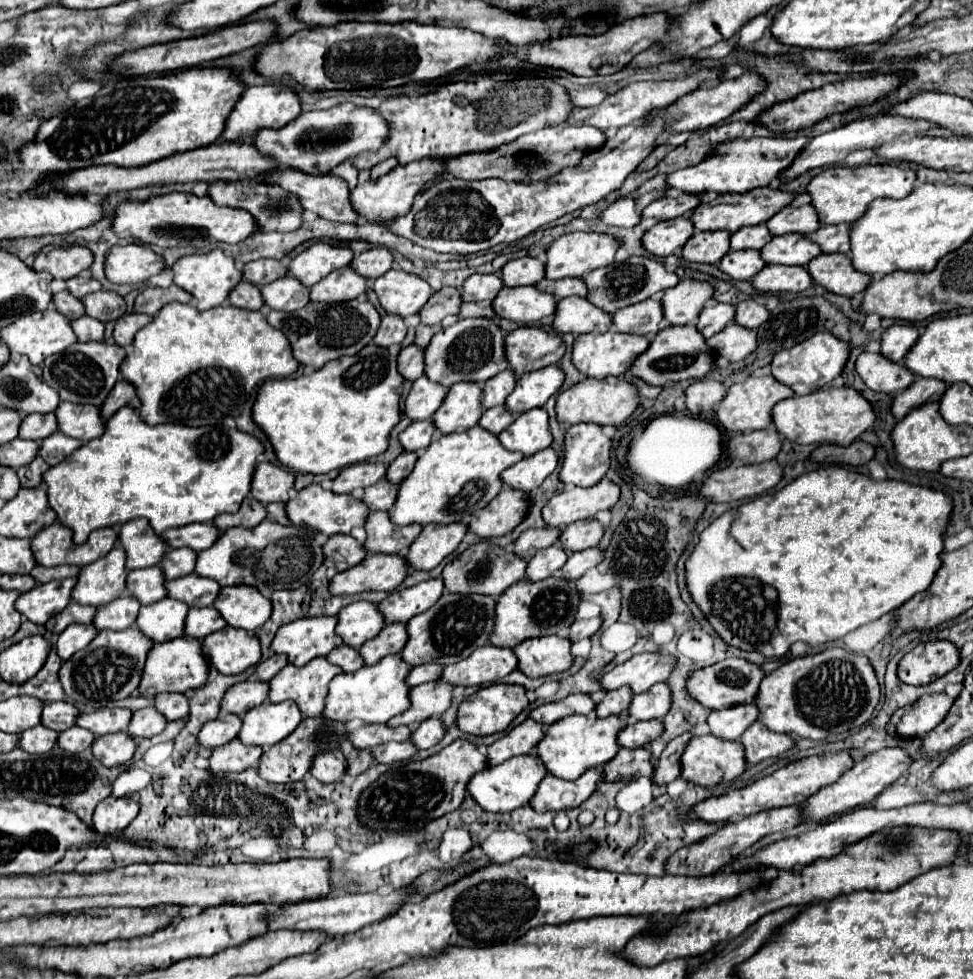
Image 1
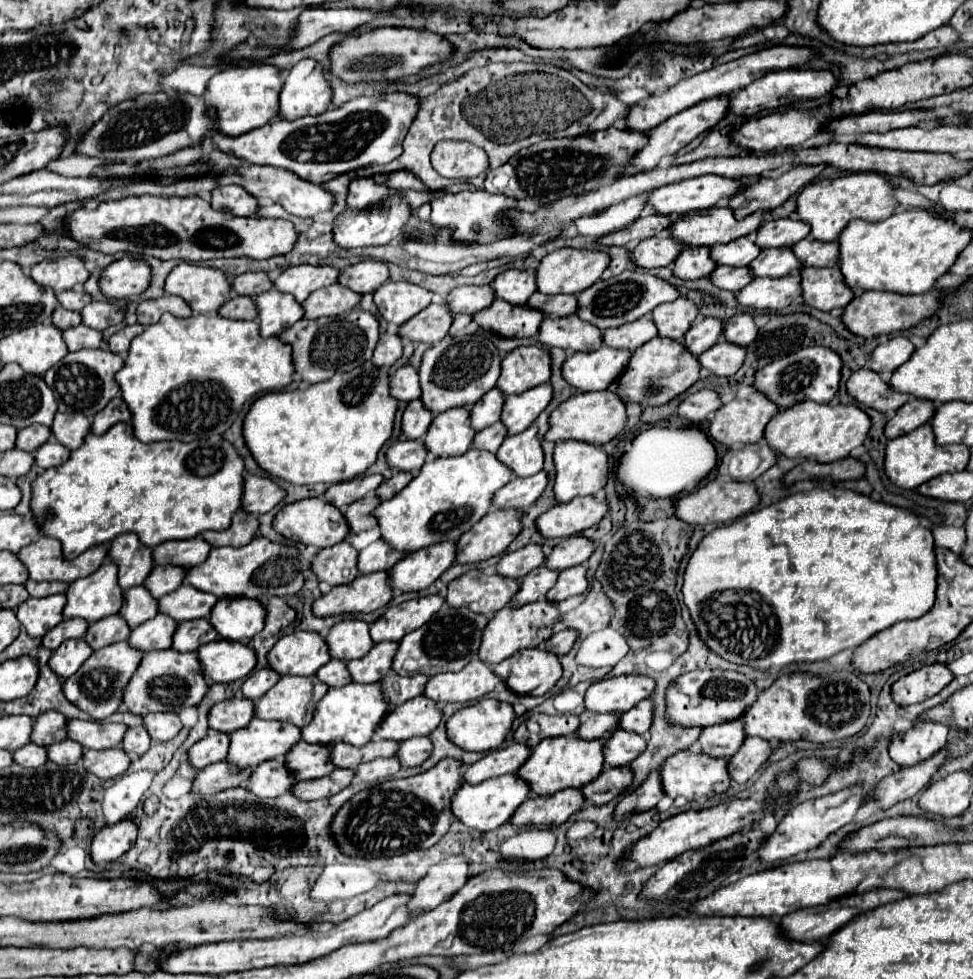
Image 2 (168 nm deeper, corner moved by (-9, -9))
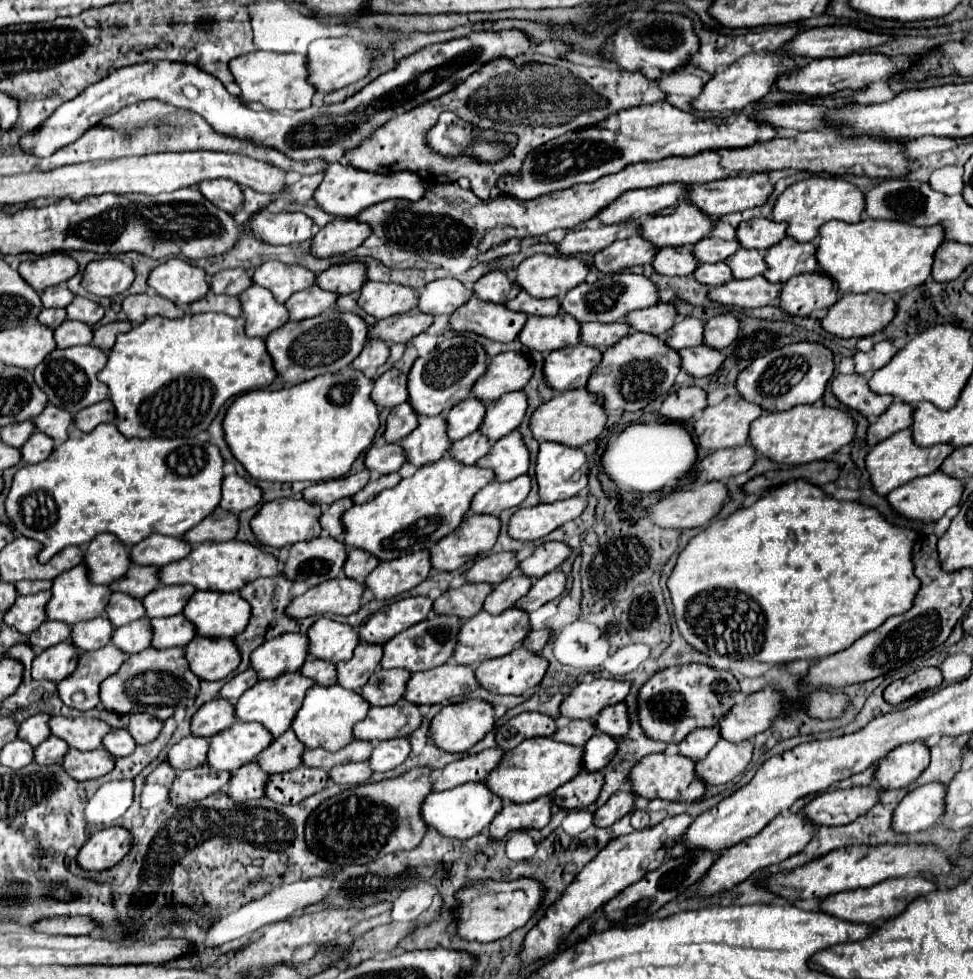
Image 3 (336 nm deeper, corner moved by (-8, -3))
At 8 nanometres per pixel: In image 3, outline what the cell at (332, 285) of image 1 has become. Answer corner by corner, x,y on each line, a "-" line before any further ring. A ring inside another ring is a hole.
311,286
307,290
295,292
285,306
289,308
289,318
291,320
305,320
305,318
313,318
325,310
333,310
337,306
337,292
329,292
323,288

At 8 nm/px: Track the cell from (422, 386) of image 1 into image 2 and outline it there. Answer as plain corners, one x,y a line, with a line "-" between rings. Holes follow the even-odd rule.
412,400
402,414
400,428
402,428
402,434
406,436
406,440
420,440
426,436
430,422
432,422
432,414
428,410
424,410
422,402

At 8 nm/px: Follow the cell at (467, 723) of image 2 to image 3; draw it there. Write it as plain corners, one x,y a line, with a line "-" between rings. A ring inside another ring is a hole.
463,700
443,706
431,720
429,736
447,752
469,752
495,726
495,708
485,700

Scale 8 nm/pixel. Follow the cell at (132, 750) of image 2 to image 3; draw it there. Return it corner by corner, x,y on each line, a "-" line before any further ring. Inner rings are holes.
119,728
119,730
111,730
107,736
105,736
105,742
103,746
115,756
115,758
121,758
121,756
129,756
133,750
135,750
135,740
133,736
129,734
127,728

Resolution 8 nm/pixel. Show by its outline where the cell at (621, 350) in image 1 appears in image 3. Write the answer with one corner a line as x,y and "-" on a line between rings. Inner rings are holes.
583,342
549,352
545,356
543,368
547,384
557,392
585,388
593,368
597,368
597,364
601,362
601,356
603,352
599,348
587,346

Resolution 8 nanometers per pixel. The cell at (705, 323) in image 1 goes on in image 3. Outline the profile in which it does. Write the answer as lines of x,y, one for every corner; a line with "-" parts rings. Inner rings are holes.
683,318
679,320
673,330
669,330
669,334
665,336
665,342
675,348
675,350
683,350
689,346
701,346
703,344
703,328
705,322
699,318

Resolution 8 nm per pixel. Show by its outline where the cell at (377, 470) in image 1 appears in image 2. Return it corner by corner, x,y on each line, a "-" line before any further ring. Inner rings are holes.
362,476
362,478
354,478
354,480
348,480
348,482
338,482
338,484
332,484
326,492
324,492
324,500
330,502
332,506
336,506
338,510
344,510
348,504
364,498
366,494
374,492
380,482
384,478
382,476

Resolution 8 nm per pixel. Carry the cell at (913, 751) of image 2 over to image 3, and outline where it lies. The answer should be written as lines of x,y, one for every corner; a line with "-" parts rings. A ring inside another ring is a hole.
915,740
897,746
885,756
875,772
875,780
883,790
897,790
911,784
929,766
929,746

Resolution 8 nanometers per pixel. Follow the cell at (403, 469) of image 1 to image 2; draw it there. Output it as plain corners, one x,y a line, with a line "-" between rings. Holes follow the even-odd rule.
396,472
390,480
384,480
384,482
378,486
376,496
378,496
380,500
388,500
388,498
392,498
394,494
398,494
410,480
412,480
412,474
408,474
408,472

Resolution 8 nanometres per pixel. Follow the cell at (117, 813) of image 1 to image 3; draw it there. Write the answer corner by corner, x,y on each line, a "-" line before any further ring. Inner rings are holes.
115,826
105,828
85,842
77,854
77,862
83,870
105,870
117,864
131,848
131,832

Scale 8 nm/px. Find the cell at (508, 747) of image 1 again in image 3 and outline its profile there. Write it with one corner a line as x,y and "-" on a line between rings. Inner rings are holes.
497,746
487,748
479,754
463,756
461,760
447,764
443,768
443,772
437,774
433,788
435,790
447,790
447,788
455,788
455,786
465,784
465,782
485,780
493,772
493,768
497,768
501,758
503,758
503,750

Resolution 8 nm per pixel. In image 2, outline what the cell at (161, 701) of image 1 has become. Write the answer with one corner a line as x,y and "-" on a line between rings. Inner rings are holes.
154,712
154,714
146,714
142,718
152,742
166,742
166,740
172,740
182,724
180,724
180,718
176,714
160,714
160,712

